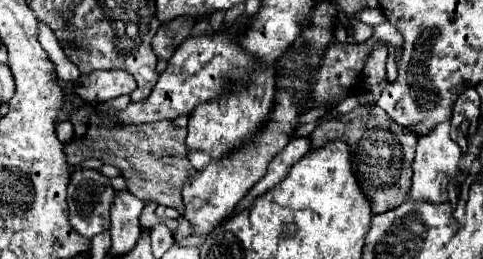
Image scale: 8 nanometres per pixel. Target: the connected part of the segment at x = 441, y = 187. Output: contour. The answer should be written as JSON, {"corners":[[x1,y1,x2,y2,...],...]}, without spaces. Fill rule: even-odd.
{"corners":[[444,122,440,126,436,126,436,130,424,138,418,138,418,146,416,146,416,156,412,162,412,186,410,192,406,196,406,200,410,202,430,202,430,204,442,204,448,202,448,182,452,176,456,176,456,168,458,168,458,160,460,160,462,152,458,148,458,144,450,138,450,122]]}

